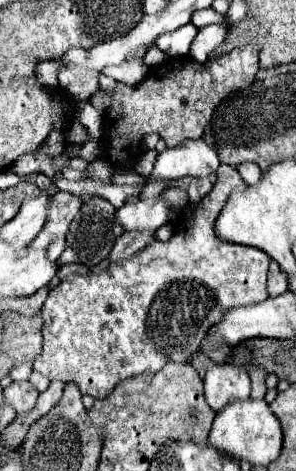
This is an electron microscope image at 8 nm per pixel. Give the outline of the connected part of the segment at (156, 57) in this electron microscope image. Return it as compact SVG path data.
M152 45L152 47L146 51L146 55L144 55L144 63L146 63L148 67L162 65L162 63L164 63L164 59L166 59L166 53L164 53L164 51L160 51L156 45Z

